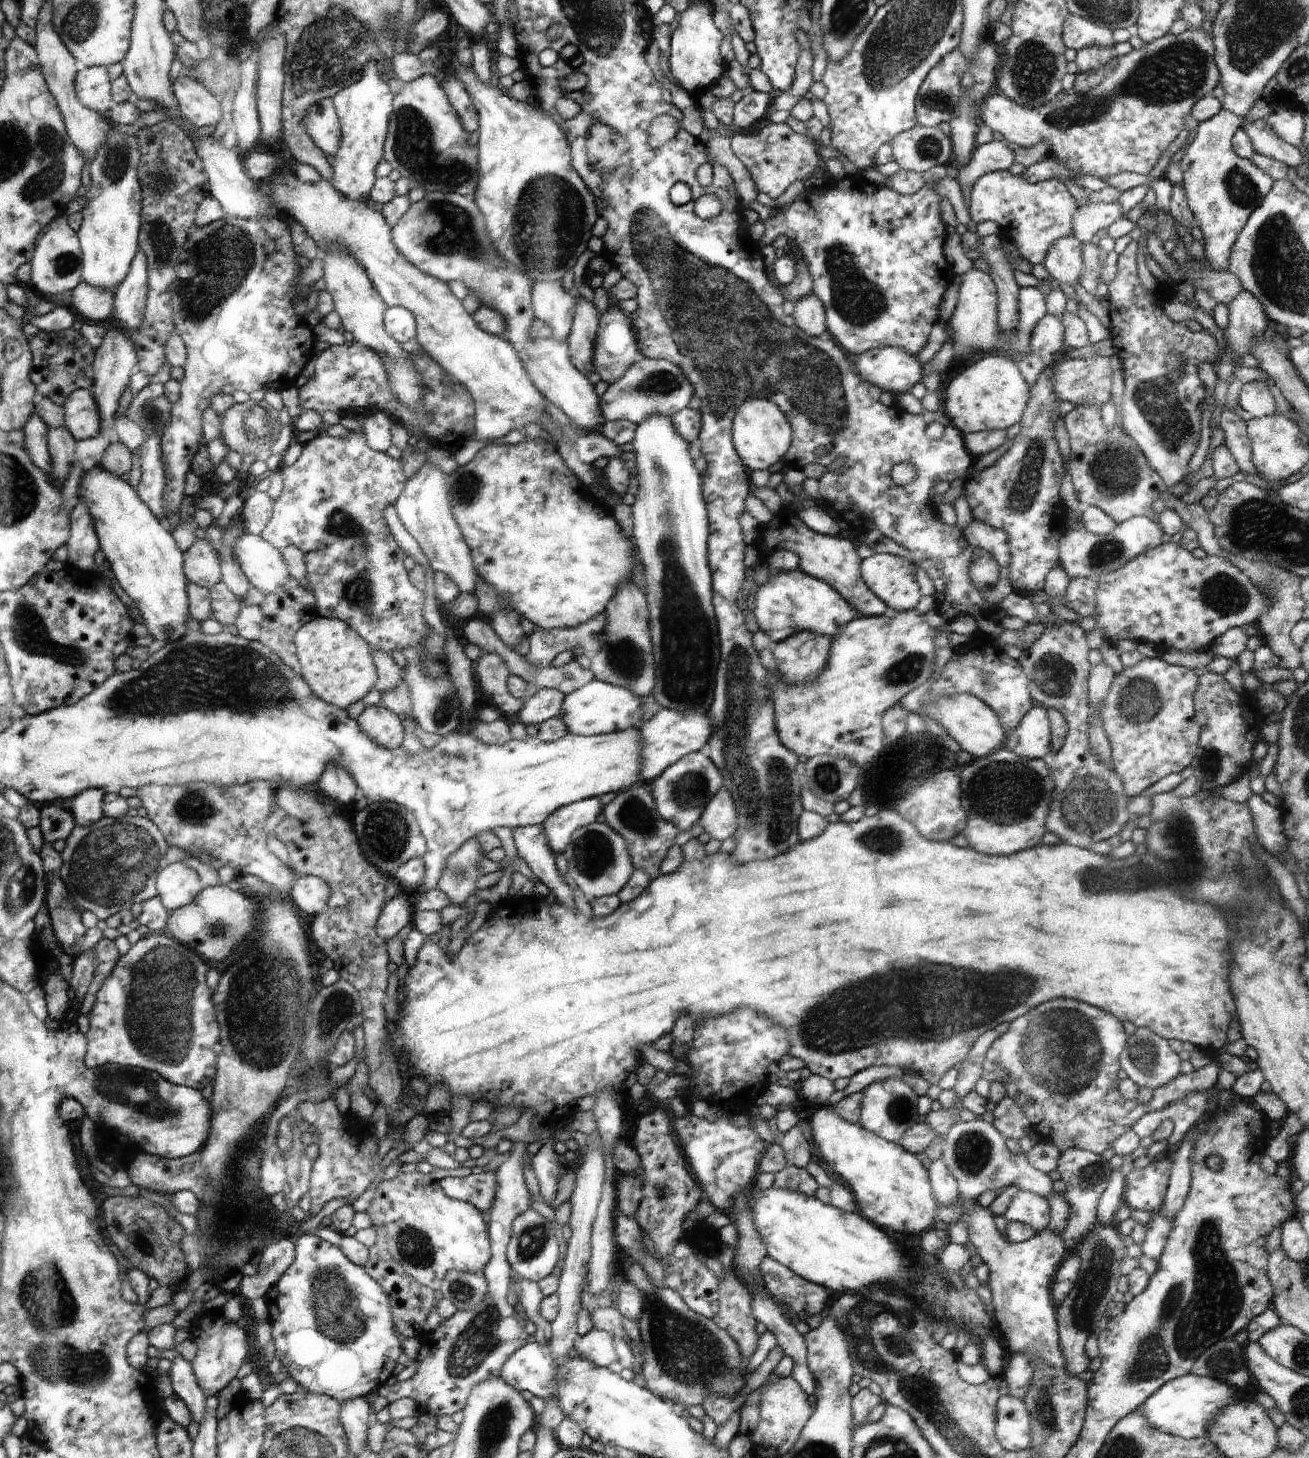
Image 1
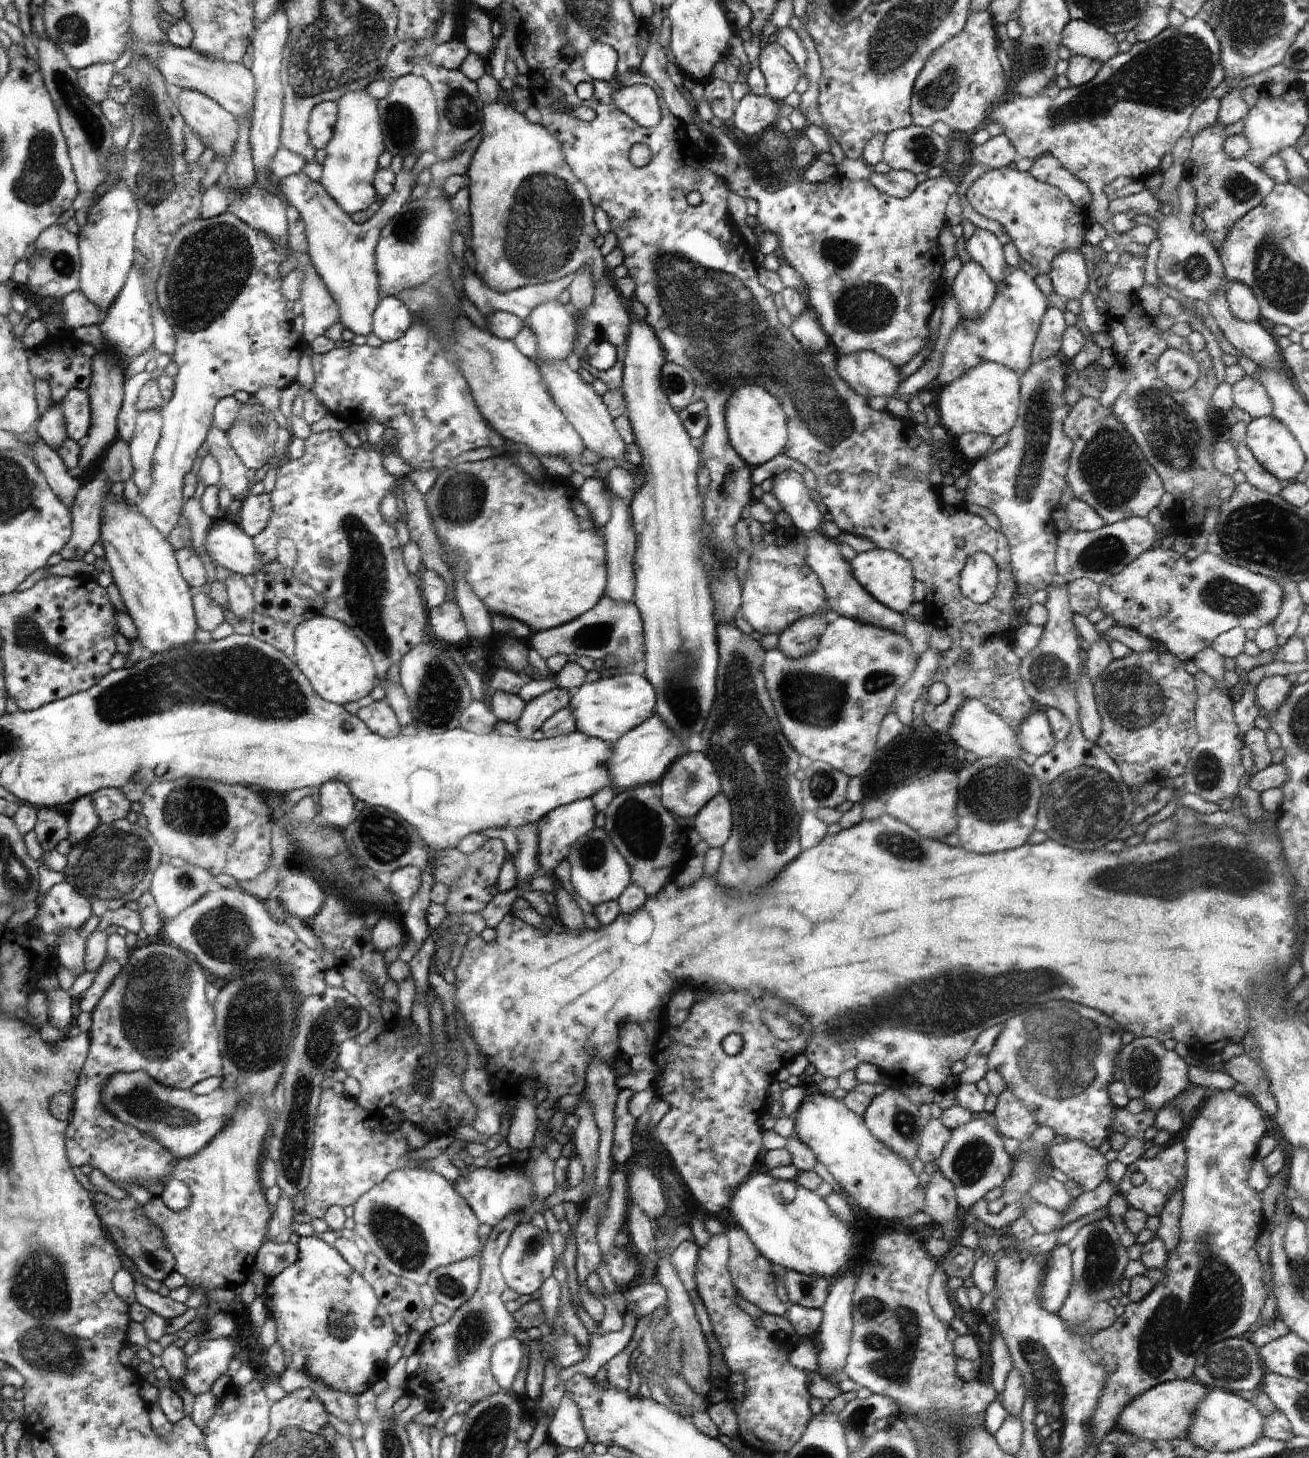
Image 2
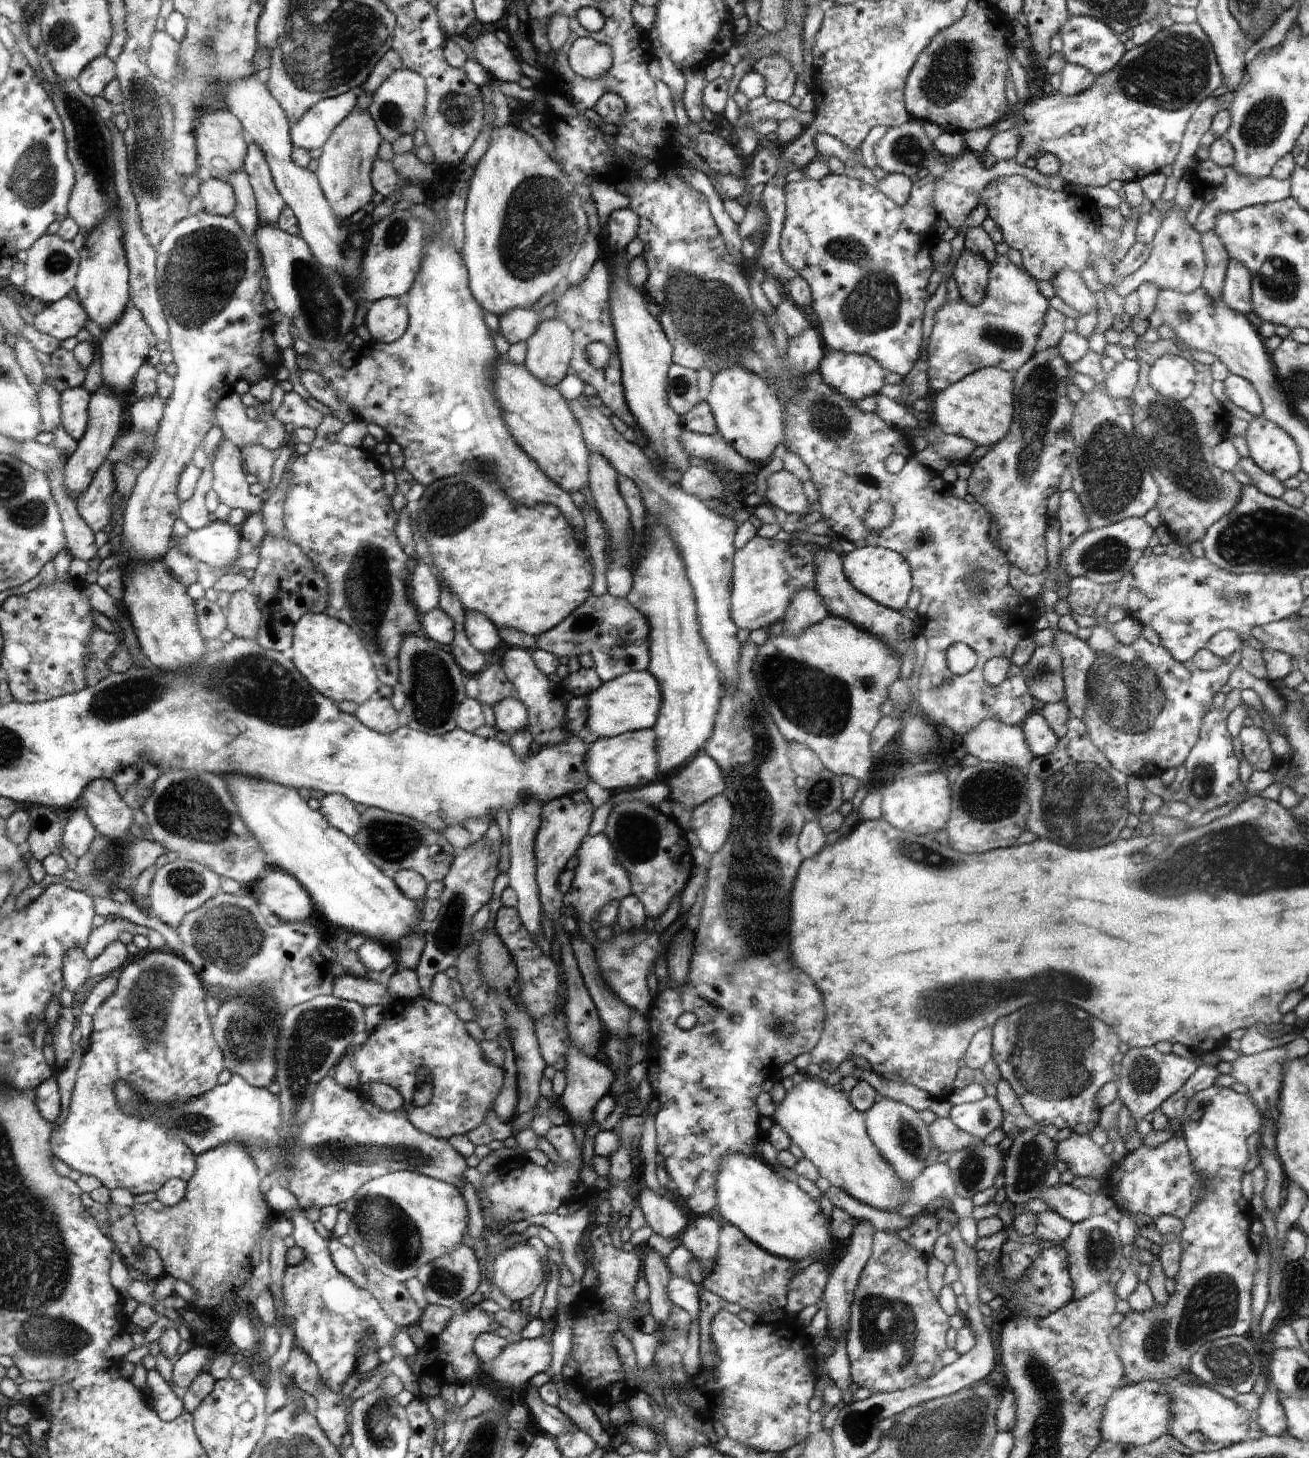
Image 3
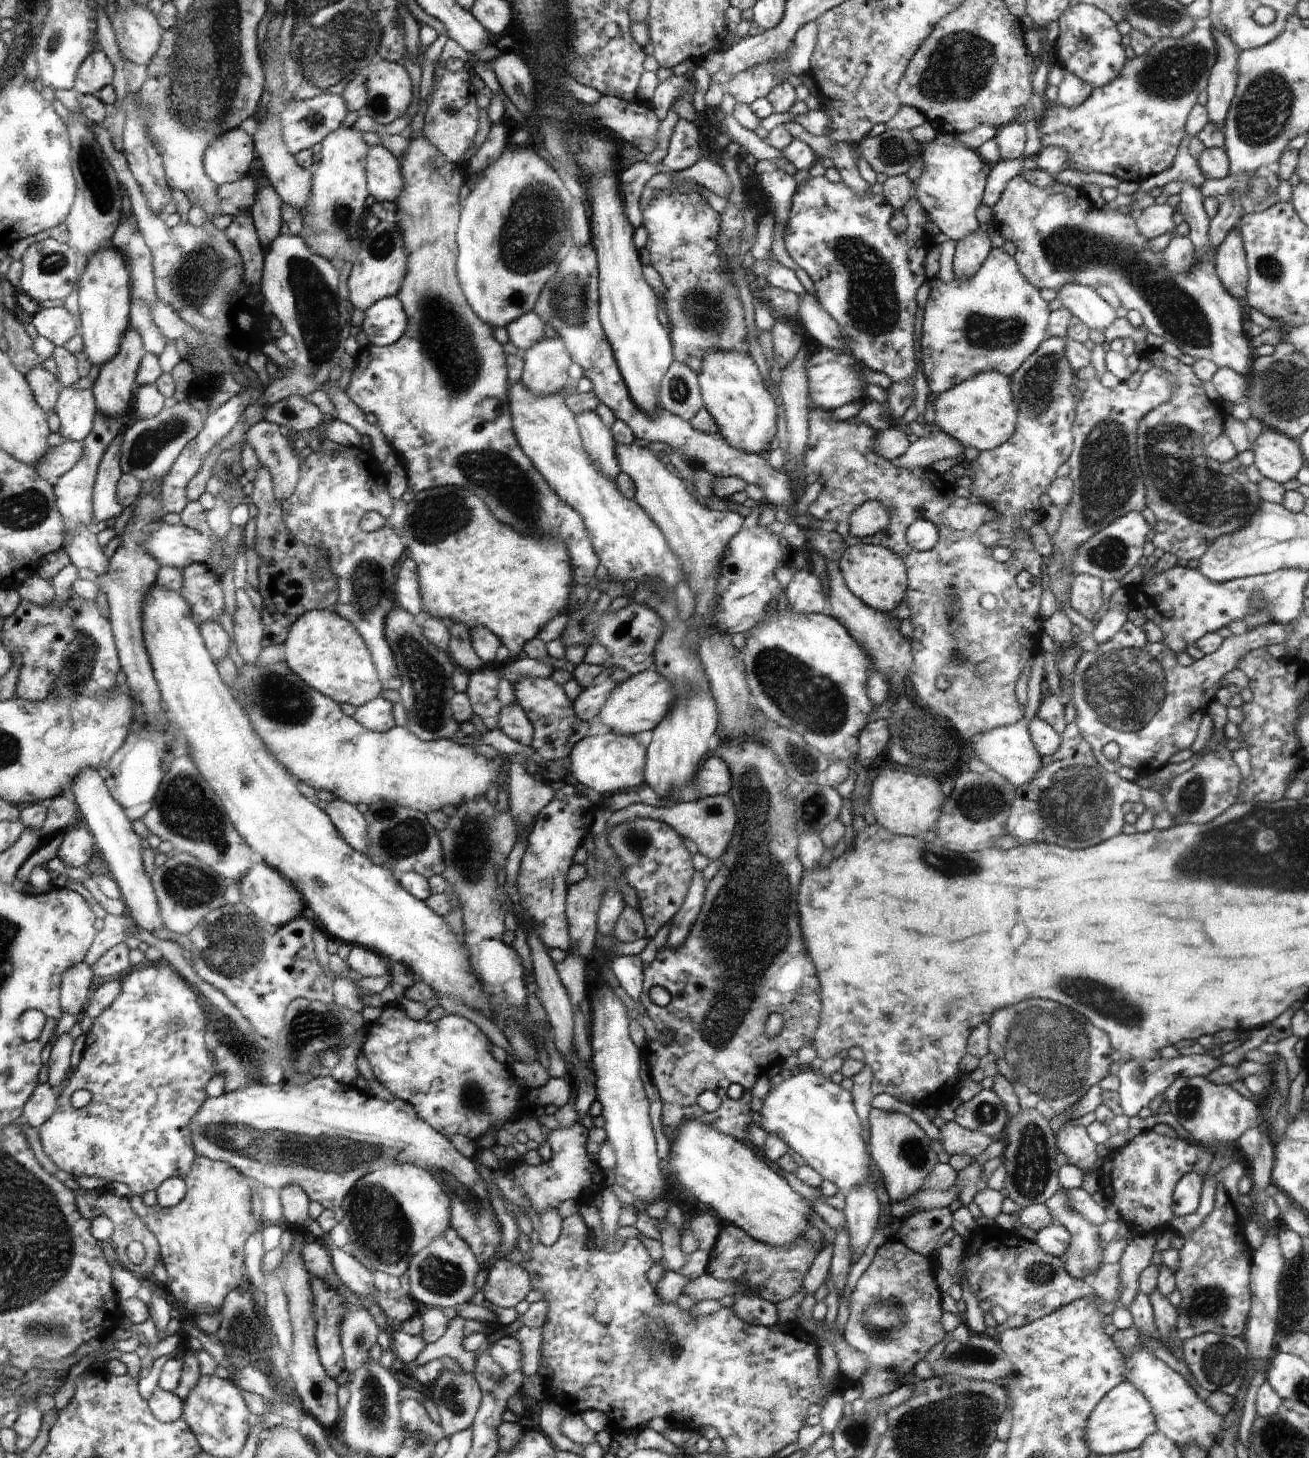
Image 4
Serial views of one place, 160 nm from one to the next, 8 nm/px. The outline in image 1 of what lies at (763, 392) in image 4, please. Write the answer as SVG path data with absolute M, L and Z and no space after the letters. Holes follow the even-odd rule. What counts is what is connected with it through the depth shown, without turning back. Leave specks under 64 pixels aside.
M750 398L742 402L734 418L733 446L751 470L767 470L790 450L793 434L786 416L769 399Z

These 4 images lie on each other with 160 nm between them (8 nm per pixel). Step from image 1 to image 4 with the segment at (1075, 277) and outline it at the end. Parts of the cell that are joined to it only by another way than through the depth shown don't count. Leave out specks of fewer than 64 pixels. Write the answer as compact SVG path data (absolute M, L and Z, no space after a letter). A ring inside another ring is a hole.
M1070 283L1058 289L1057 296L1075 321L1085 323L1089 330L1104 331L1116 319L1115 309L1091 286Z

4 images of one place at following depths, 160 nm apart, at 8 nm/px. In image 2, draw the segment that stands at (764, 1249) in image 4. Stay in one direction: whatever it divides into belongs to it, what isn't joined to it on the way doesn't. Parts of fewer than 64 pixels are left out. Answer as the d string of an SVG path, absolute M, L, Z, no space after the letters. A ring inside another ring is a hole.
M737 1226L725 1232L725 1236L729 1244L728 1272L732 1284L734 1284L734 1292L736 1292L737 1298L748 1302L748 1304L754 1304L756 1310L760 1308L760 1312L765 1314L785 1317L788 1306L777 1296L774 1282L776 1267L757 1252L757 1249L740 1227Z

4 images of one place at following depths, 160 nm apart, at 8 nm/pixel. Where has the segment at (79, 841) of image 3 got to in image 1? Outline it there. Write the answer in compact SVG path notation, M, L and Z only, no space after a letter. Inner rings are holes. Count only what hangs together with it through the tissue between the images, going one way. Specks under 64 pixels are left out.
M88 789L74 797L70 812L75 825L92 826L104 817L102 806L105 794L102 789Z

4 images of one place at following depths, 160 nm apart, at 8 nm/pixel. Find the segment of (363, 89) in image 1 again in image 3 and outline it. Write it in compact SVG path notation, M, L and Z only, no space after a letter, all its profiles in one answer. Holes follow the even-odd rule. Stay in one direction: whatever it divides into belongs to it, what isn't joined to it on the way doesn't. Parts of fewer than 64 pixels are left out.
M357 108L333 131L329 141L322 148L318 170L314 175L326 202L338 218L347 221L357 211L370 208L370 200L374 196L371 171L383 140L377 130L376 120L367 110Z

